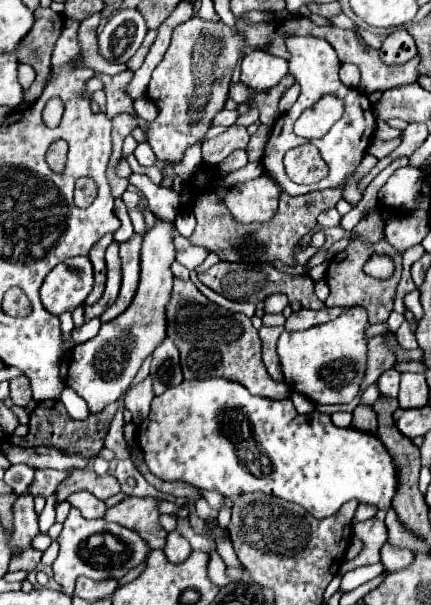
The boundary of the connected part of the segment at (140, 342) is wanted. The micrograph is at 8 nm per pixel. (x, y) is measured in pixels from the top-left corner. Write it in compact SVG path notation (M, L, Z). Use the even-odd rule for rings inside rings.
M157 220L157 224L143 238L141 280L131 306L115 320L103 324L93 340L77 344L61 360L63 382L87 402L89 414L97 414L105 406L119 400L119 396L123 396L131 386L137 370L141 368L141 362L151 356L159 342L165 338L165 306L171 298L173 288L173 260L173 224Z

